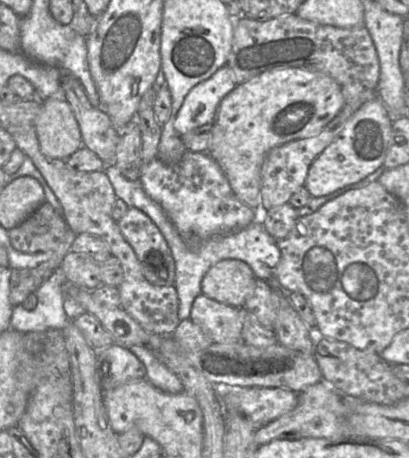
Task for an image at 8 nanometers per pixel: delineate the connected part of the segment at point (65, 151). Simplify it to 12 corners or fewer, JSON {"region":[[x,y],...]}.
{"region":[[62,96],[40,102],[40,148],[67,160],[83,144]]}

